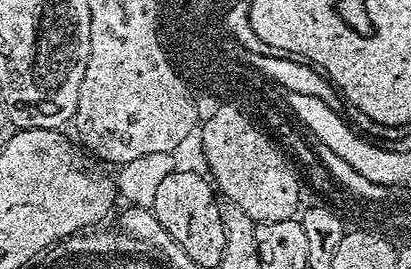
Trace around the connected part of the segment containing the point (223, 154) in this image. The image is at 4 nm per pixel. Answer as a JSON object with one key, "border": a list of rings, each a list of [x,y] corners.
{"border":[[[225,102],[219,104],[202,128],[202,152],[206,155],[206,164],[211,172],[209,175],[217,191],[223,197],[226,195],[233,207],[244,210],[244,214],[257,223],[295,219],[300,212],[298,203],[304,191],[295,165],[290,160],[291,165],[286,161],[287,153],[282,148],[271,148],[232,105]]]}

